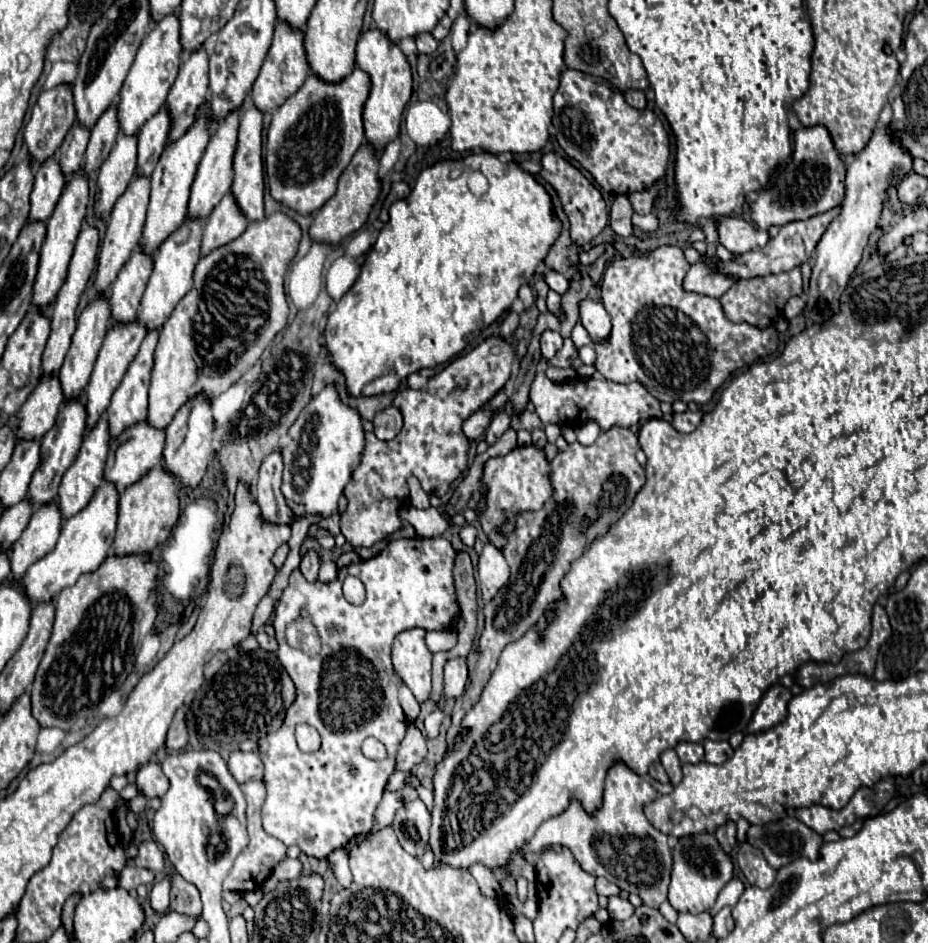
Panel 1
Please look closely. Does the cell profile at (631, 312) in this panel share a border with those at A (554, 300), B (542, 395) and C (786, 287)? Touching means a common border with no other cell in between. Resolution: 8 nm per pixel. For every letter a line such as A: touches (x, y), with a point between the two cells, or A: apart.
A: apart
B: touches (631, 382)
C: touches (740, 321)

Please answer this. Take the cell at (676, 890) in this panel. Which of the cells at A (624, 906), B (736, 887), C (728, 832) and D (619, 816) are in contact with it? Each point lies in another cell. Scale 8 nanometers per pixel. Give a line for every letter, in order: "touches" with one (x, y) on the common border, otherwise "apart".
A: apart
B: touches (720, 891)
C: touches (721, 846)
D: touches (670, 873)

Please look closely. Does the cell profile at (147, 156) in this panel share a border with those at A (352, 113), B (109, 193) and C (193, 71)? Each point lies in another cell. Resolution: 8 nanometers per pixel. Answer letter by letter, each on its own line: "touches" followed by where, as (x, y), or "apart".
A: apart
B: touches (137, 153)
C: touches (172, 120)

